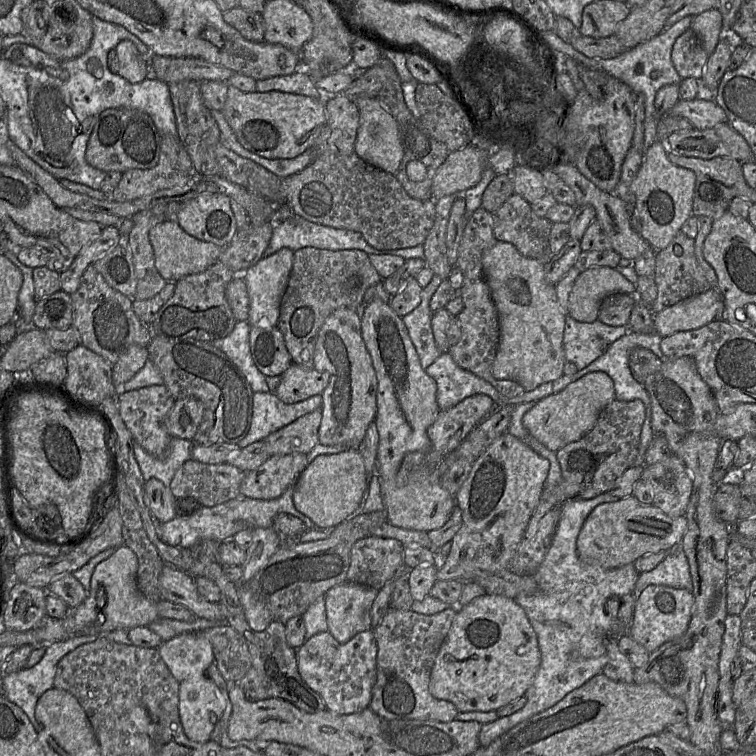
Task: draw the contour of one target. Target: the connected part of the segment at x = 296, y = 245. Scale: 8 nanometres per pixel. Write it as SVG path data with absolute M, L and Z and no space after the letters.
M293 213L286 220L274 224L272 237L264 252L264 256L272 255L283 247L290 248L293 251L304 247L314 247L327 250L358 249L363 250L368 255L394 255L403 257L405 260L410 258L421 258L425 260L424 249L422 245L403 249L379 250L372 247L359 232L314 223L301 216L295 216Z

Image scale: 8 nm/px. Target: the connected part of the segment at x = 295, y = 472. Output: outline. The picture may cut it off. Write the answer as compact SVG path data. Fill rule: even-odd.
M307 454L271 456L256 469L245 473L240 495L262 500L278 498L298 480L307 465Z

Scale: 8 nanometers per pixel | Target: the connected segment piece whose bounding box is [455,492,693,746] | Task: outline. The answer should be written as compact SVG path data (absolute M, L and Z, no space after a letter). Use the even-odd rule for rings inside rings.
M606 492L592 499L570 499L562 505L551 545L543 562L532 575L540 588L540 594L518 595L514 599L524 609L537 635L541 652L539 670L525 693L525 706L502 718L499 718L496 711L458 711L456 715L456 720L476 721L482 724L479 732L481 746L488 746L514 726L554 706L568 693L602 672L606 664L606 638L628 635L626 623L608 613L613 602L604 607L607 599L623 600L632 593L636 597L651 585L692 591L689 564L679 546L668 551L656 568L640 574L630 566L622 569L604 569L580 560L576 540L587 517L597 506L617 500L617 497Z

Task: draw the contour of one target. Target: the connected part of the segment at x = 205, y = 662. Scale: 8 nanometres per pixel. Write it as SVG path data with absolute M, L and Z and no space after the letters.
M187 632L163 642L158 648L158 652L179 684L179 716L185 735L195 742L209 741L215 724L225 709L225 700L219 688L206 676L206 670L214 661L213 648L210 641L201 633Z

